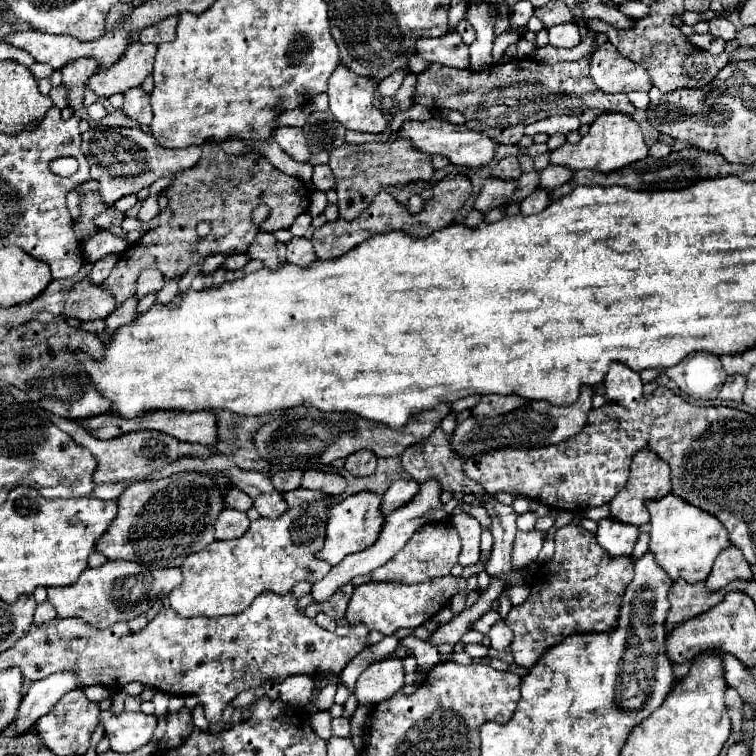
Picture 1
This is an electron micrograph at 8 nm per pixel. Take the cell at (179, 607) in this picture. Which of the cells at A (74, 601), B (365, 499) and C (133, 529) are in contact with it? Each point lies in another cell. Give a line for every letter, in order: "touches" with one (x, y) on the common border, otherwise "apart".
A: touches (182, 579)
B: touches (323, 540)
C: touches (196, 551)

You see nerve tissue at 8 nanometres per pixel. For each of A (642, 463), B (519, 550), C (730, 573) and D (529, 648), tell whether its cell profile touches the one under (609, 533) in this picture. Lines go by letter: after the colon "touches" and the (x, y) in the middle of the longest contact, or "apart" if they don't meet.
A: touches (622, 521)
B: apart
C: apart
D: touches (606, 551)

